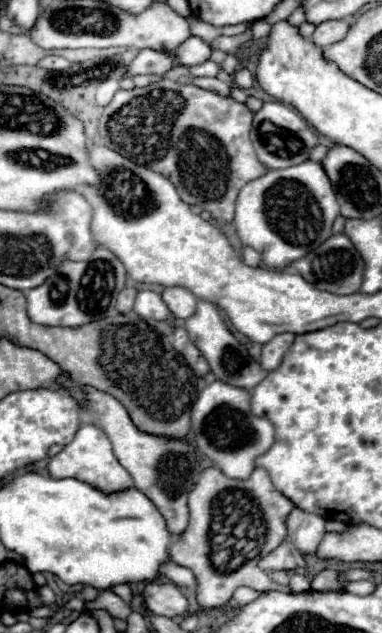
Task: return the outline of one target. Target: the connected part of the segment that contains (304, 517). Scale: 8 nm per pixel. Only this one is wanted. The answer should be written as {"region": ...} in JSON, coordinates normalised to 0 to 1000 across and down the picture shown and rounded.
{"region":[[[770,803],[764,812],[749,821],[754,847],[749,853],[681,882],[681,897],[702,907],[723,900],[754,900],[754,897],[780,897],[780,882],[796,882],[806,875],[822,875],[848,850],[848,821],[827,812],[796,809]]]}

